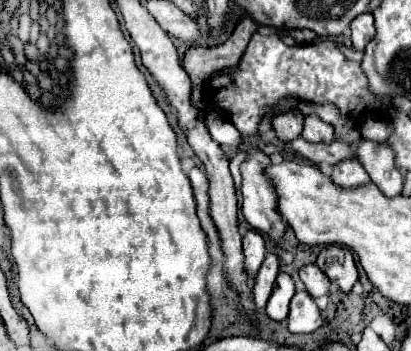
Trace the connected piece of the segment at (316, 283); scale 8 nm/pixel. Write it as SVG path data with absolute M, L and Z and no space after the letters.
M306 265L300 269L300 279L306 285L306 291L316 299L320 295L328 293L330 279L316 267L316 265Z

